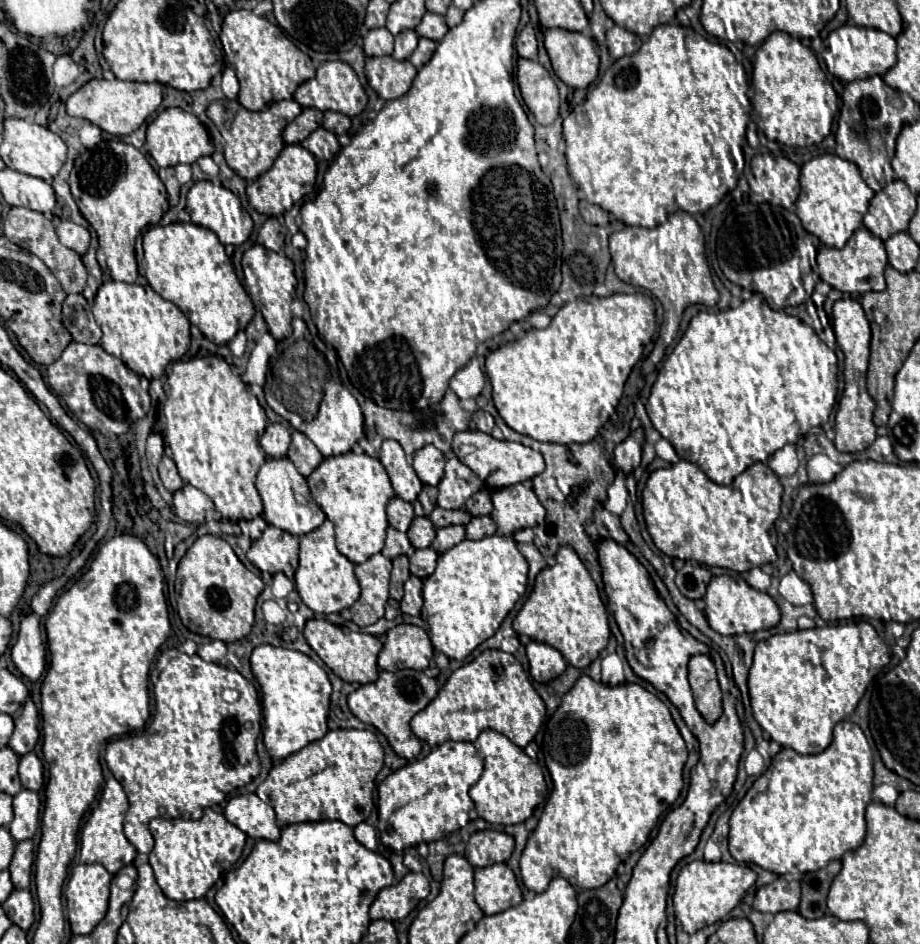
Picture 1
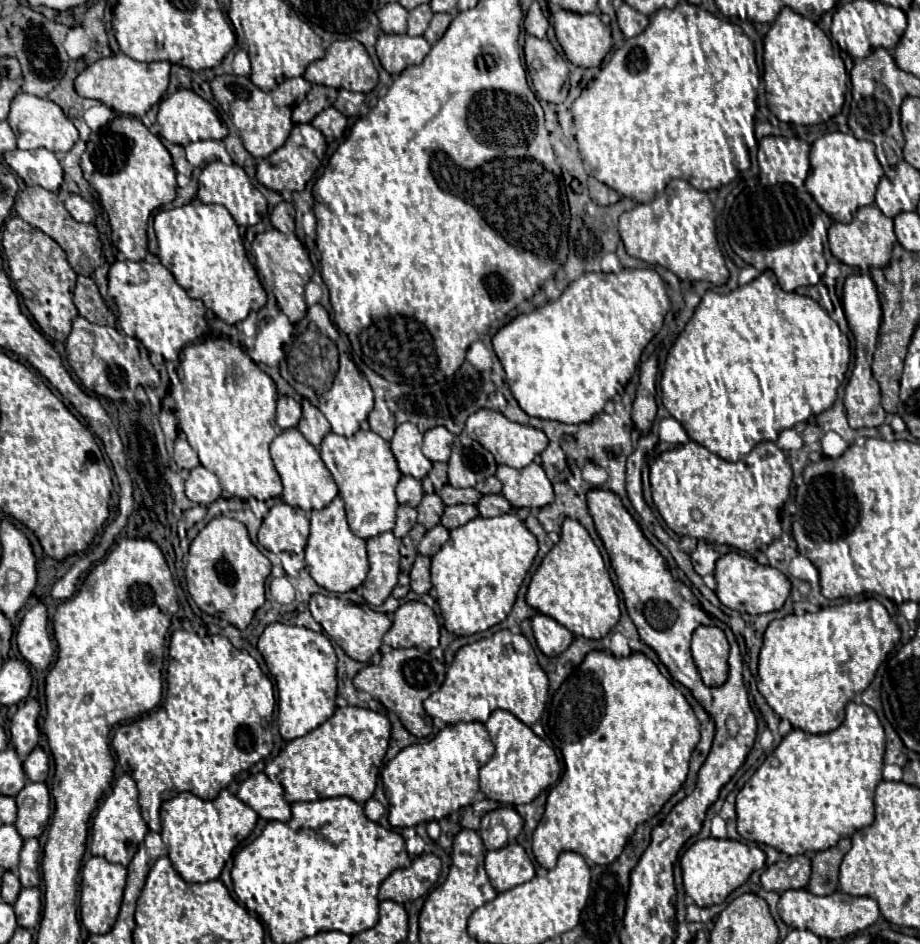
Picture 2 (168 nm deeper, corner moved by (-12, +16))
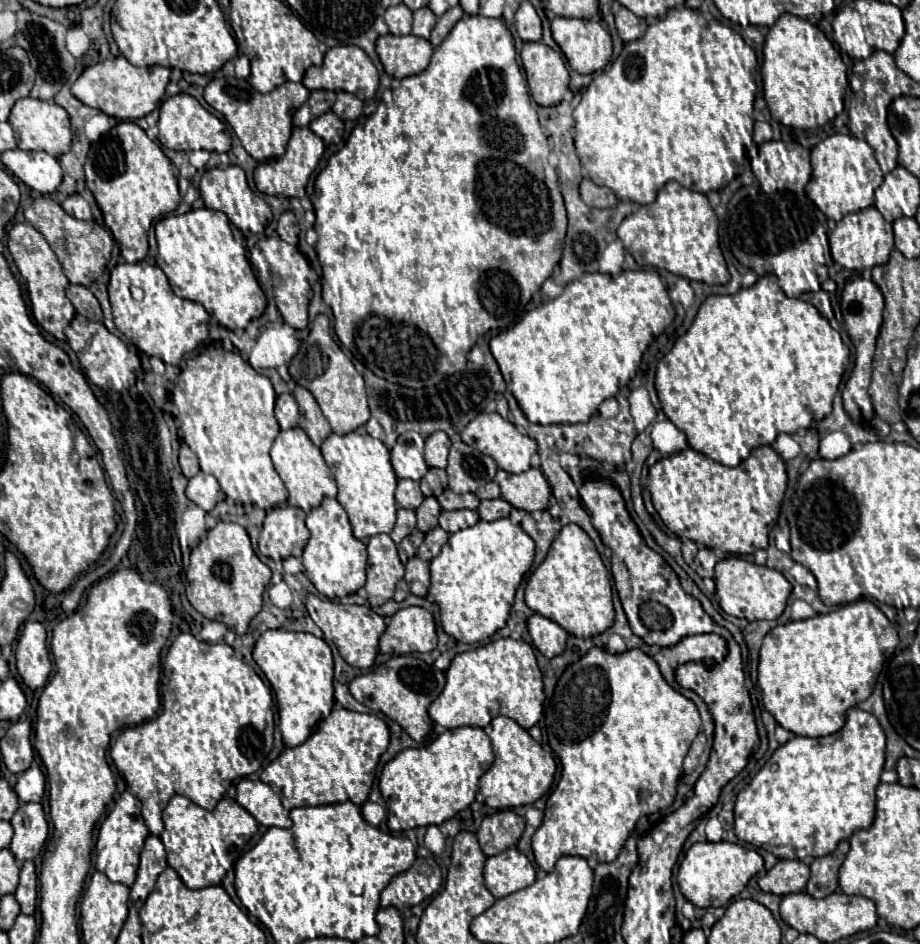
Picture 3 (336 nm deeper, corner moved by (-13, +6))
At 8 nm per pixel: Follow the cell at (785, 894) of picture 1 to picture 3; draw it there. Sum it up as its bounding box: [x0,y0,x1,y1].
[759,860,809,896]

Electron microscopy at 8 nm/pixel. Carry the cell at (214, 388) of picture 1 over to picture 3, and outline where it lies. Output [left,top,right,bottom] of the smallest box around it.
[163,342,287,508]

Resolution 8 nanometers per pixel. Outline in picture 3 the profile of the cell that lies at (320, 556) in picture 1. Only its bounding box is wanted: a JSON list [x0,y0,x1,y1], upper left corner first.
[303,498,367,600]

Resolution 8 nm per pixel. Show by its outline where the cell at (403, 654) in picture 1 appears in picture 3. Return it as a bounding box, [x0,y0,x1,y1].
[379,606,437,654]

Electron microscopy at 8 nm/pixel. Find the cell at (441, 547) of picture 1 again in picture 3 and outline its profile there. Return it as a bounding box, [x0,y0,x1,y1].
[439,510,479,534]

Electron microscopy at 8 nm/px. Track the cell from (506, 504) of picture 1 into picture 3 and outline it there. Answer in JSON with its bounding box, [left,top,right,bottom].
[495,468,549,512]

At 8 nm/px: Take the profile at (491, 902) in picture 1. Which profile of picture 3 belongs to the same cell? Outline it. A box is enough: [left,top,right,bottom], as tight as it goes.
[485,846,535,898]

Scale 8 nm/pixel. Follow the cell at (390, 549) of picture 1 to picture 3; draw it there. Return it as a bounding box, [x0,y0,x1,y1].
[391,508,415,544]

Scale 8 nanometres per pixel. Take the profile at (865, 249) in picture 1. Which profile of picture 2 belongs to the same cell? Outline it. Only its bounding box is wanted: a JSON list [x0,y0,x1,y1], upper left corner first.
[828,204,896,274]

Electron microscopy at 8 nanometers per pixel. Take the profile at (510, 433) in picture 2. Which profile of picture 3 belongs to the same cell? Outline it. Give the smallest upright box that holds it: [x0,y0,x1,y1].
[461,412,537,474]

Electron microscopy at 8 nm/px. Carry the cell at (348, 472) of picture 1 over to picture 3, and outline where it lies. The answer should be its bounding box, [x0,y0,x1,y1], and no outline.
[321,432,397,540]

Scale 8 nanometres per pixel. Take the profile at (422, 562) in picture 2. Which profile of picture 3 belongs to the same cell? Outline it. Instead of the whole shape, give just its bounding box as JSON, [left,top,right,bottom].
[405,556,429,596]

